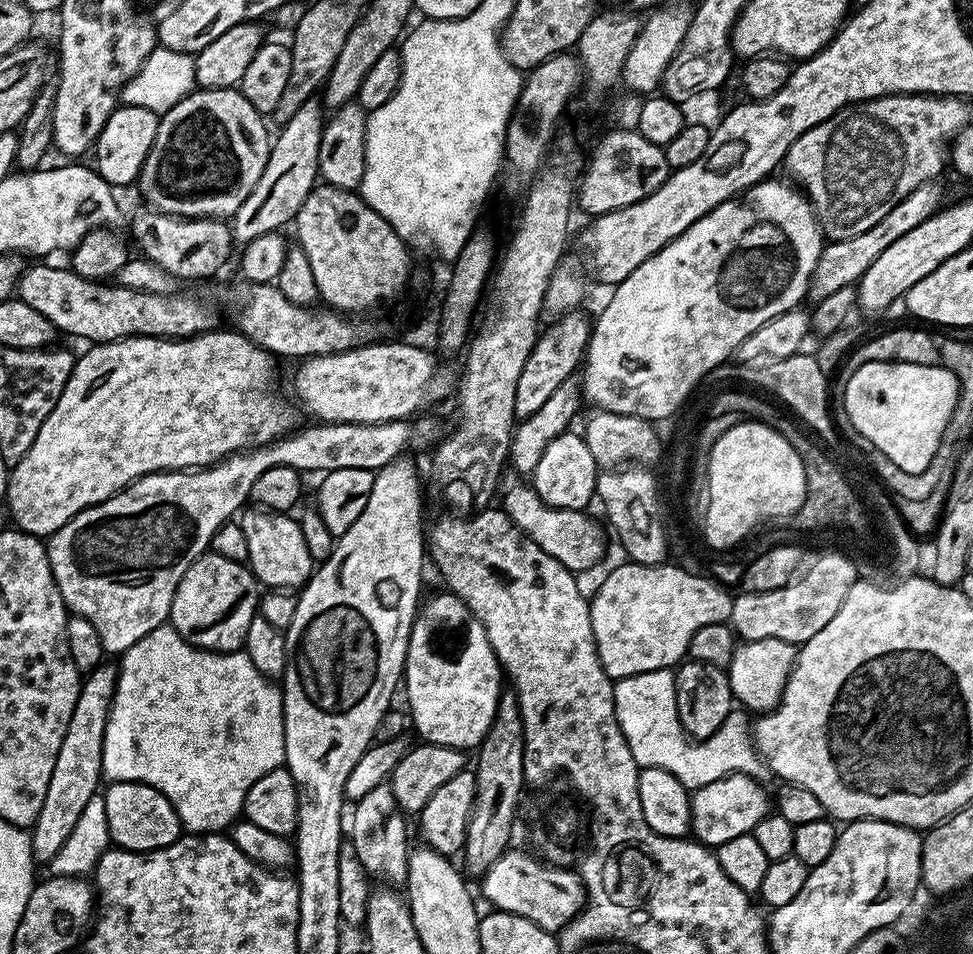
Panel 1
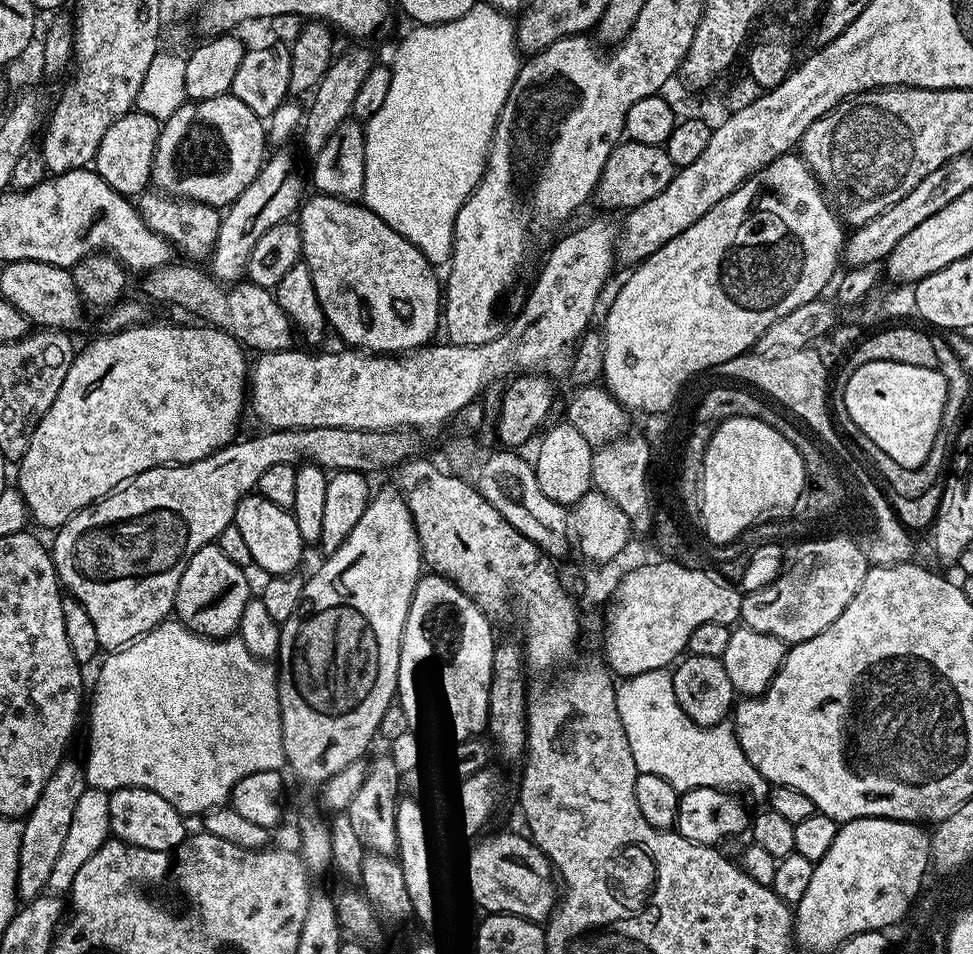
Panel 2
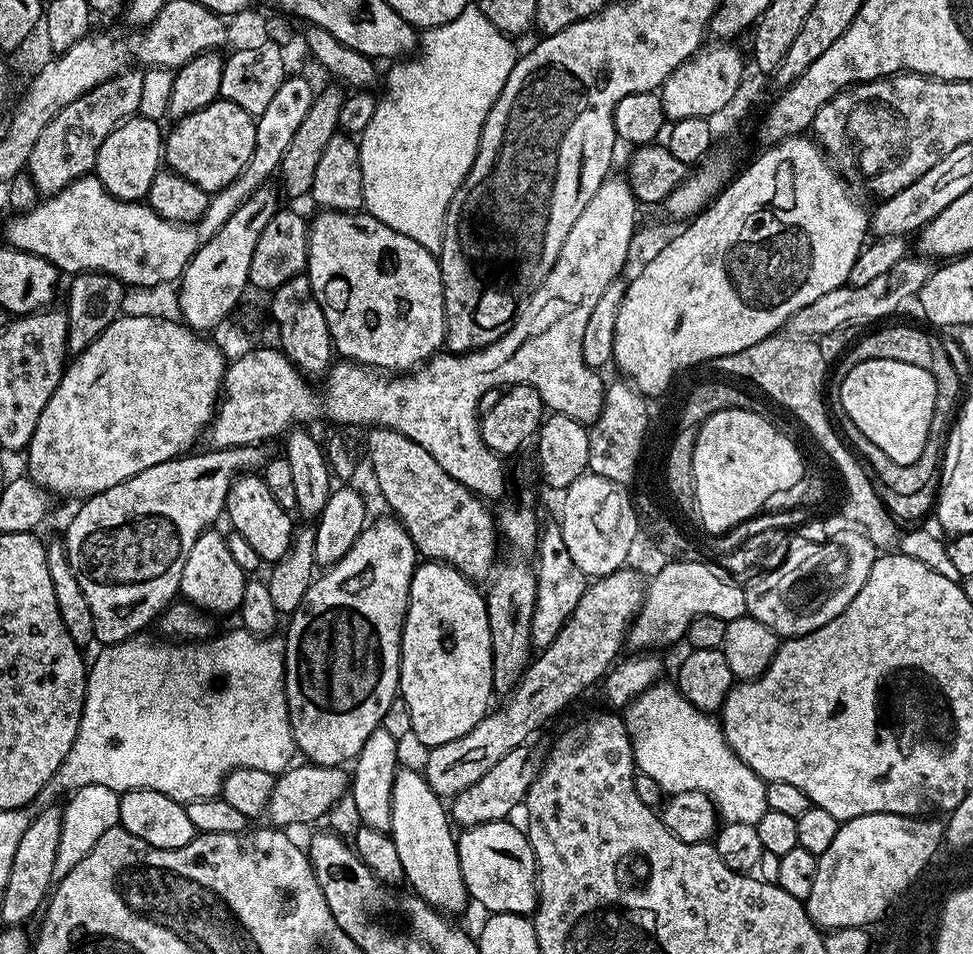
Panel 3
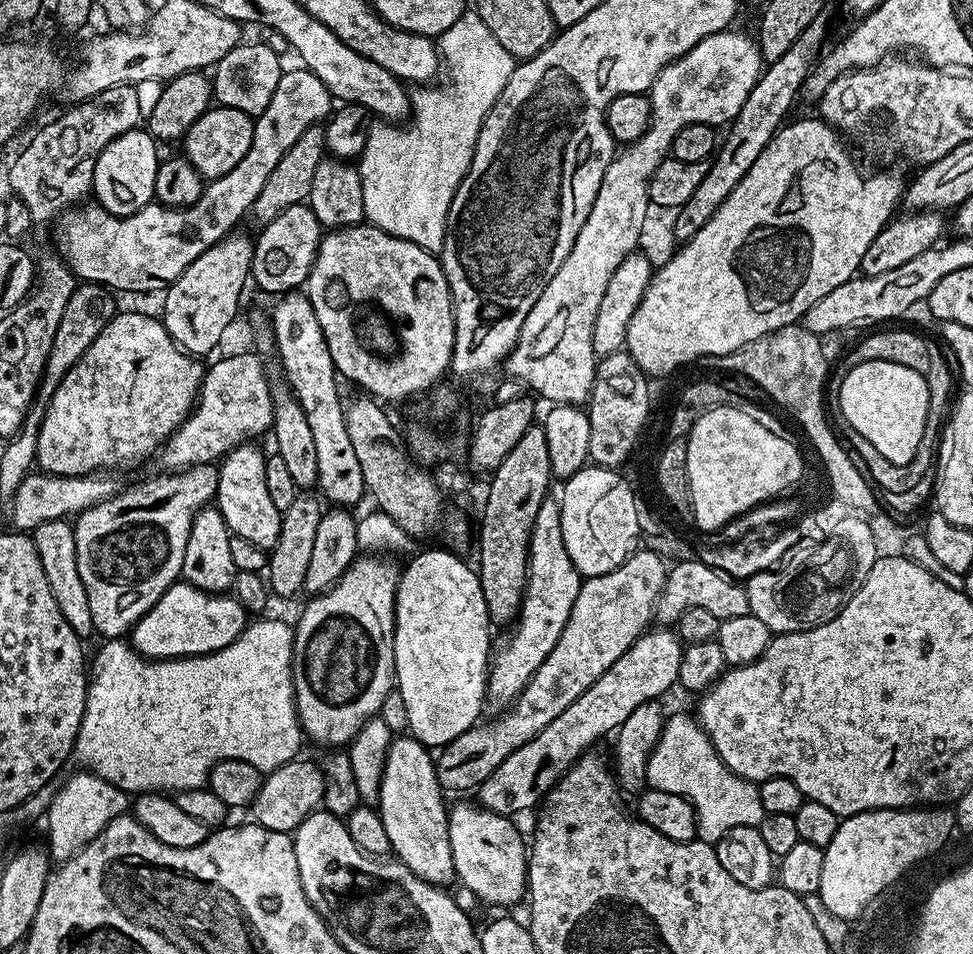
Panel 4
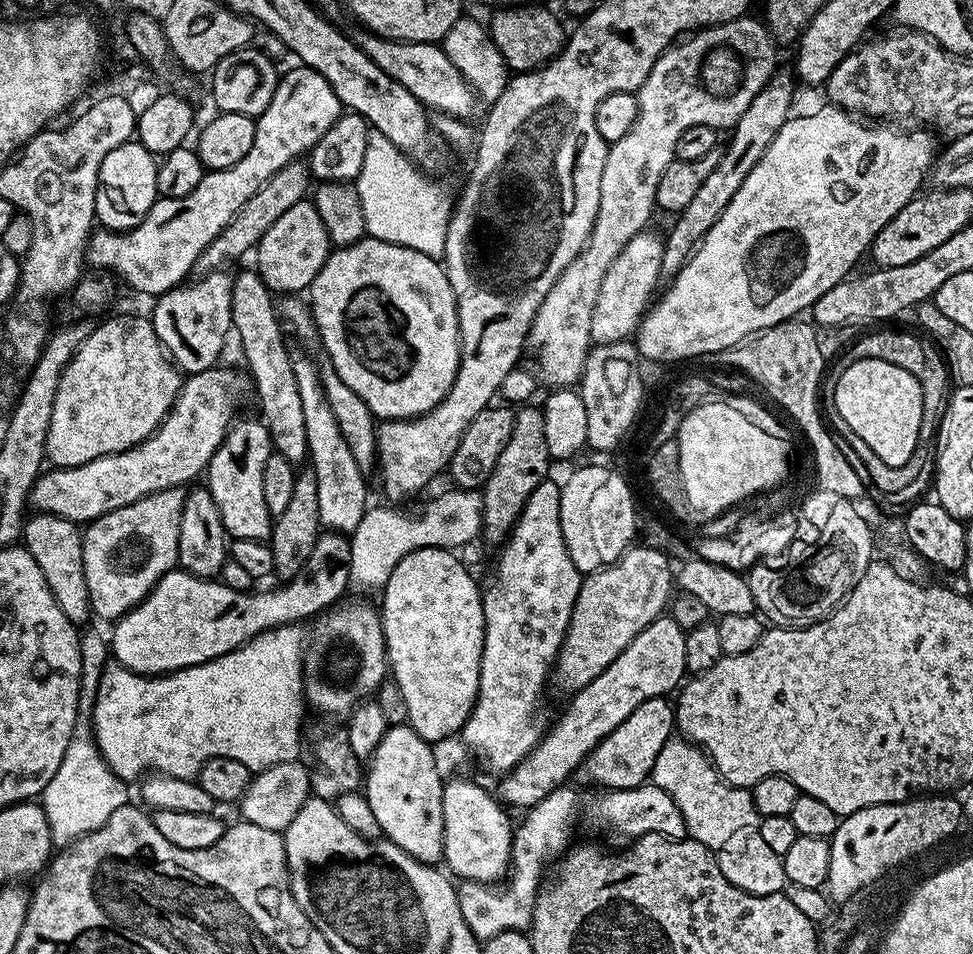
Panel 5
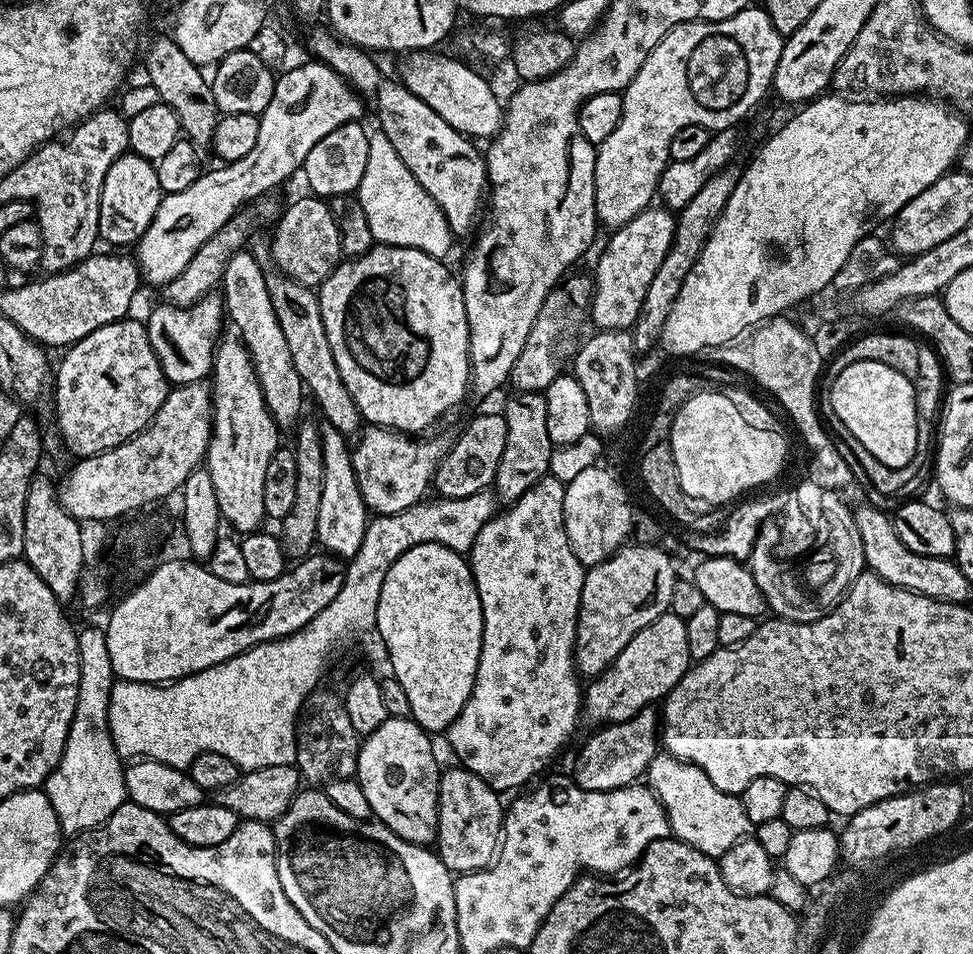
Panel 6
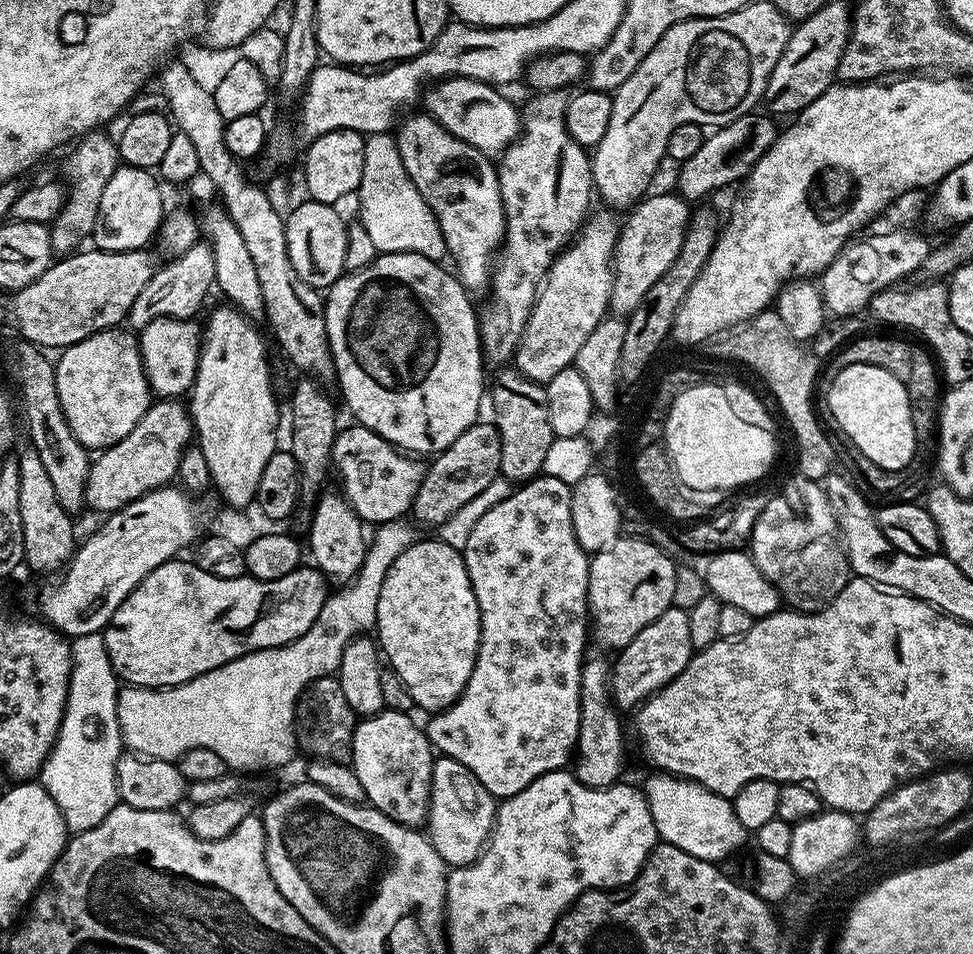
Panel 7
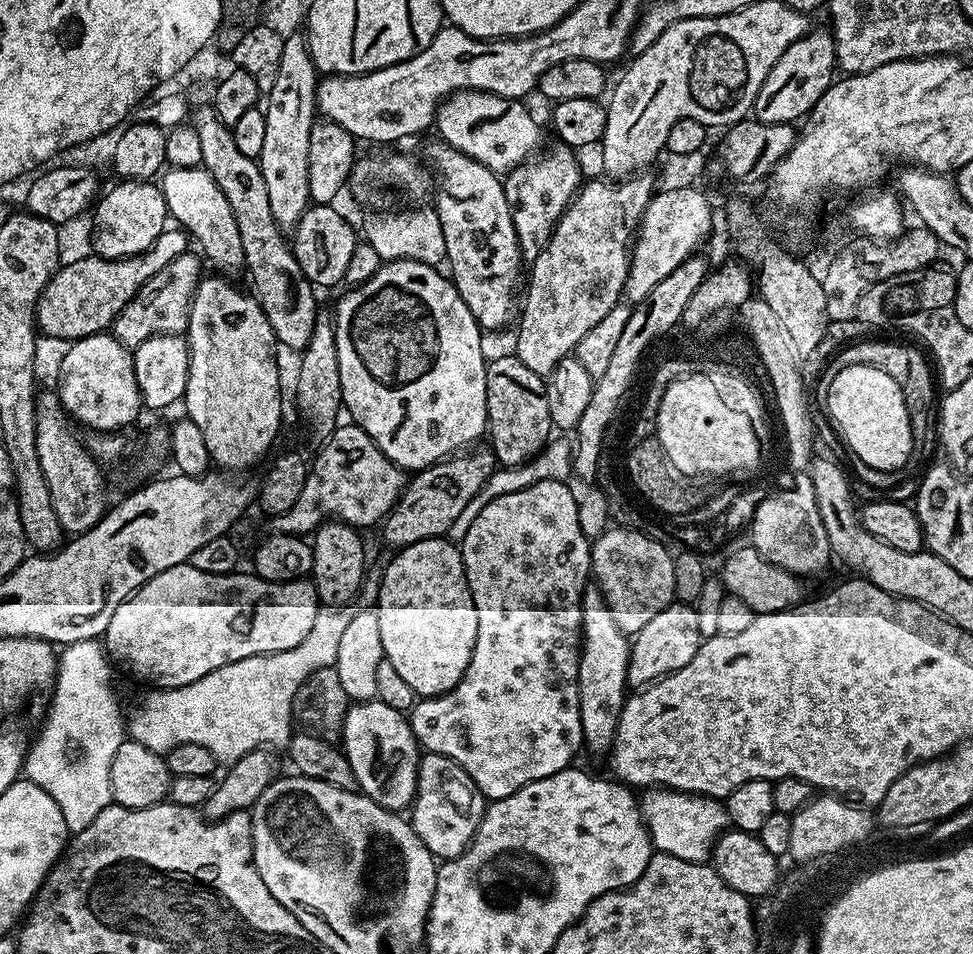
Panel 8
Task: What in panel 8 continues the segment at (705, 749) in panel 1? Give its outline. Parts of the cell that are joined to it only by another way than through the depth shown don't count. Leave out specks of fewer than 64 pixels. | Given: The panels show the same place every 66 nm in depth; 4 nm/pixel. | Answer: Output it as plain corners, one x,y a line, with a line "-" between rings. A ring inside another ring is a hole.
650,788
639,797
639,801
653,849
674,854
674,858
686,858
686,862
709,863
716,840
730,828
727,807
710,796
676,792
672,788

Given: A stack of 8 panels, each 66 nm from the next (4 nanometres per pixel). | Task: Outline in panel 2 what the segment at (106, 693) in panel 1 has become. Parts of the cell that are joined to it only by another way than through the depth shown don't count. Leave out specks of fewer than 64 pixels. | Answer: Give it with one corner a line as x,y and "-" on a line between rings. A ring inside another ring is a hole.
65,758
46,782
38,802
22,820
22,842
20,843
20,862
16,871
16,895
21,901
33,900
47,889
54,861
66,843
70,821
74,818
74,808
82,798
86,787
84,765
79,759

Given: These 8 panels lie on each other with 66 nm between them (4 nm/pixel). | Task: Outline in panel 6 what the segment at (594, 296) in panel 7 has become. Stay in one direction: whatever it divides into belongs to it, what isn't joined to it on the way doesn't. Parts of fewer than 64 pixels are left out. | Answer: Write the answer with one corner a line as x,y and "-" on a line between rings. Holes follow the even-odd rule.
571,276
567,279
568,291
563,288
555,288
547,296
543,303
542,310
539,311
538,318
535,319
534,326
531,327
530,335
526,340
526,345
522,348
522,353
518,356
509,376
509,383
514,386
516,392
538,392
543,393
549,384
558,375
561,375
562,362
573,349
574,336
584,318
586,318
586,307
588,301
592,299
593,281
584,276

